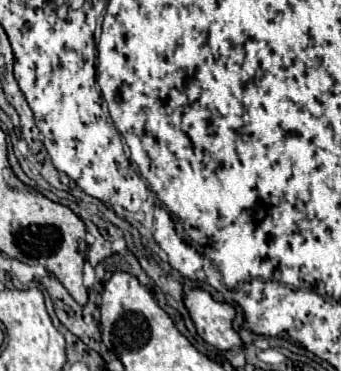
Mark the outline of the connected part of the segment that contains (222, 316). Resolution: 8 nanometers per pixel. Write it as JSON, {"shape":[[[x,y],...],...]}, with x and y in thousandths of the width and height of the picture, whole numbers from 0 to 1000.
{"shape":[[[560,776],[537,787],[537,819],[578,884],[578,900],[630,933],[636,943],[707,938],[713,922],[683,889],[677,868],[689,836],[666,814],[630,814],[595,776]]]}

